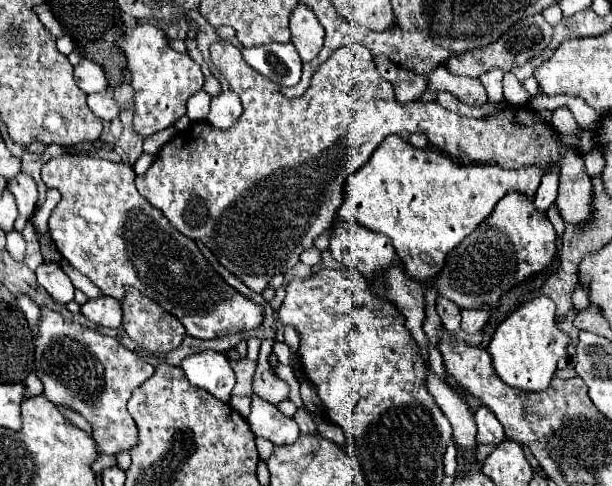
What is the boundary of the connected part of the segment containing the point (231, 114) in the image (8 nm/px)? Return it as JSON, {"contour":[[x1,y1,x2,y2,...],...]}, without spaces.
{"contour":[[225,90,211,100,211,112,209,112,207,120,215,128,229,130,239,120,241,112,243,112,243,106,241,106,239,96,231,90]]}

